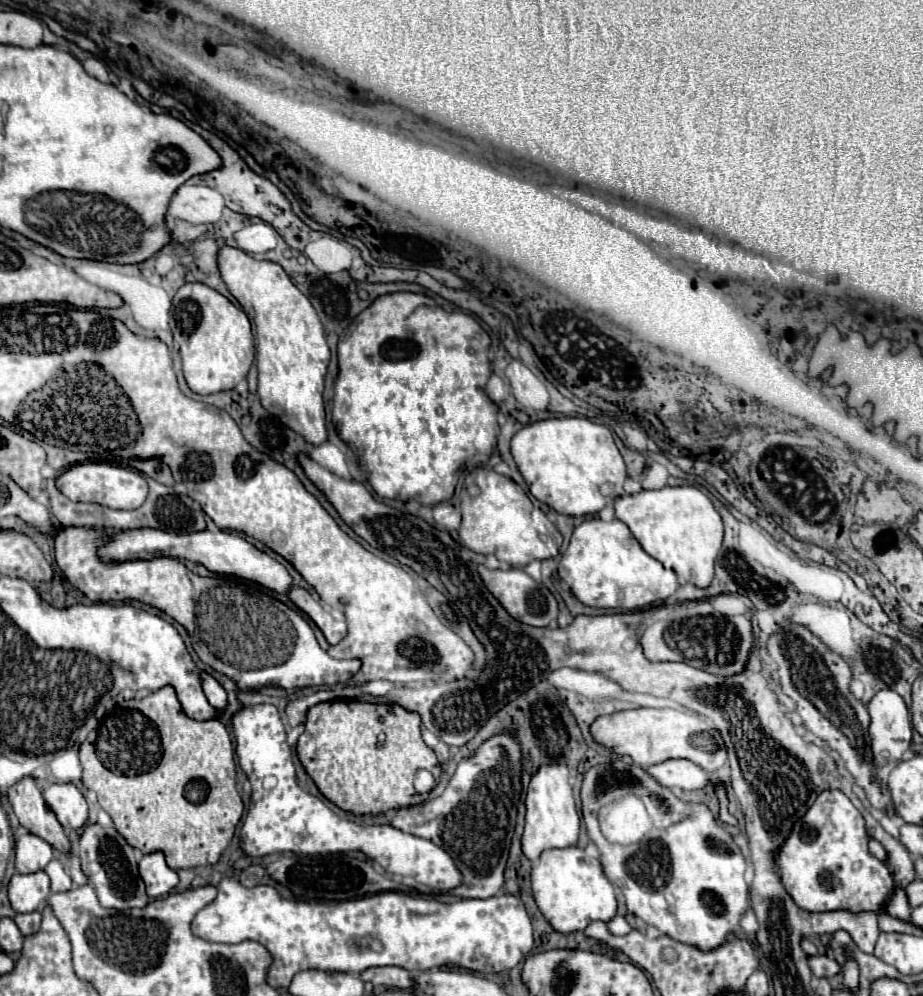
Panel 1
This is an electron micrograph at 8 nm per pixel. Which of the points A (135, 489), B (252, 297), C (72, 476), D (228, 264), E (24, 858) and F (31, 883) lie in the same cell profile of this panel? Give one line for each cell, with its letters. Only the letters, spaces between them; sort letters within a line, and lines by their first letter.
A C
B D
E
F

